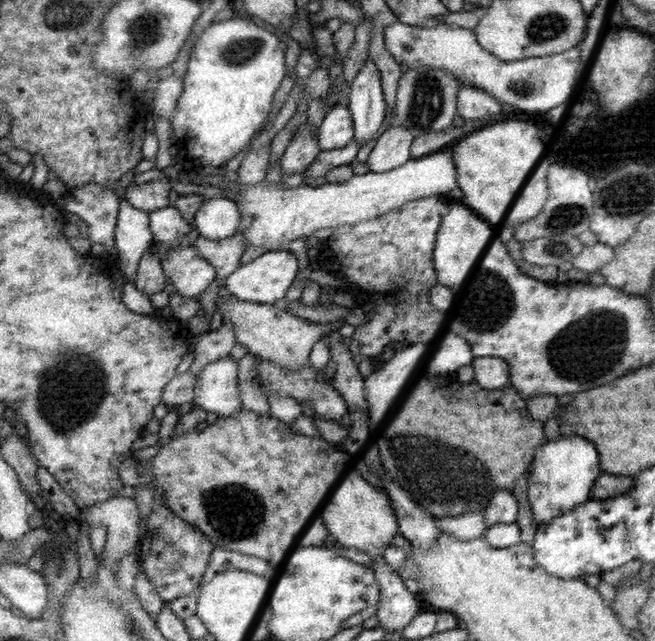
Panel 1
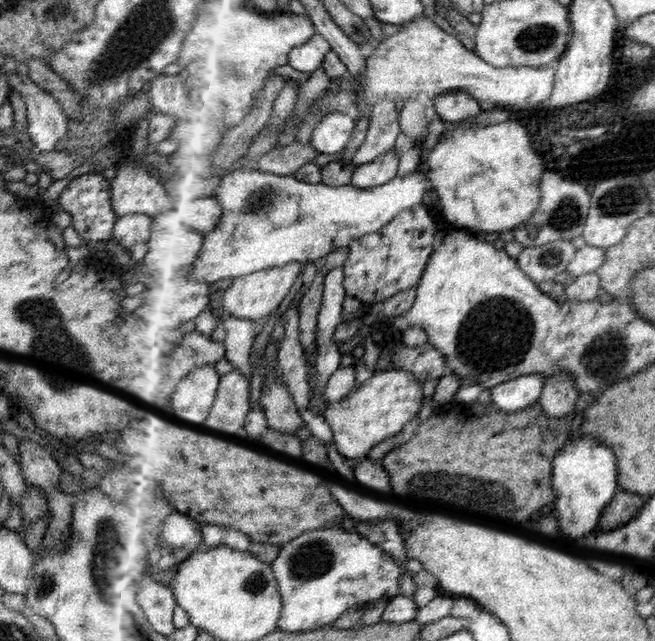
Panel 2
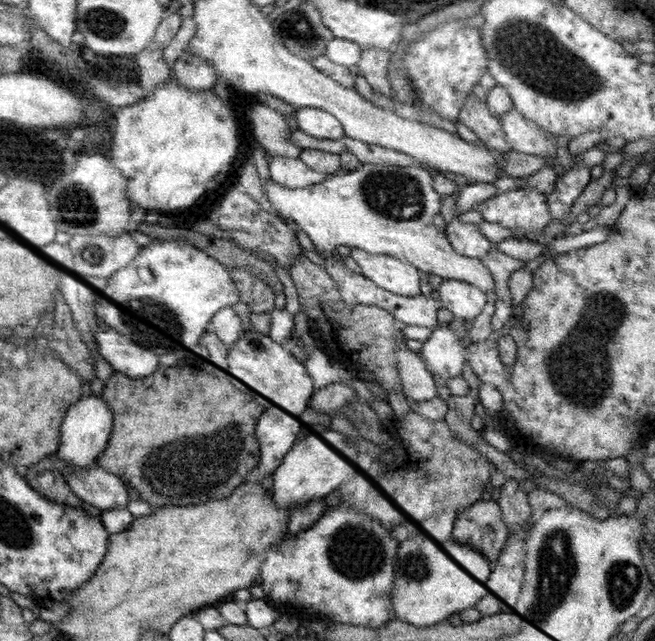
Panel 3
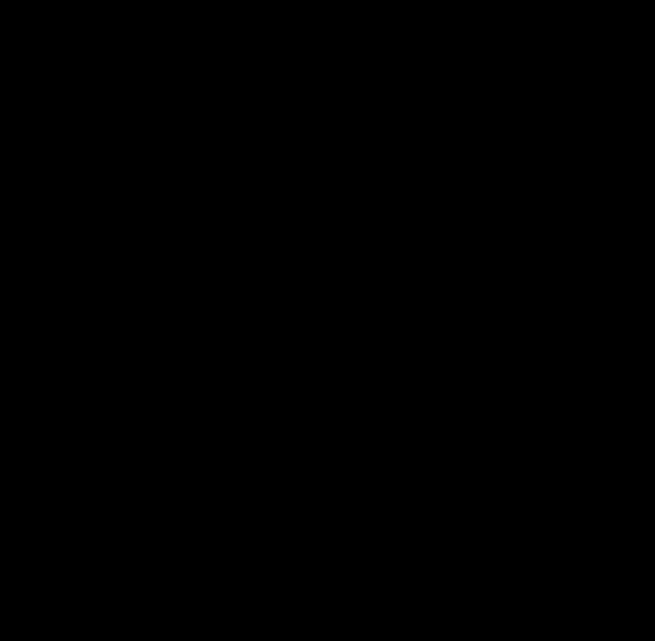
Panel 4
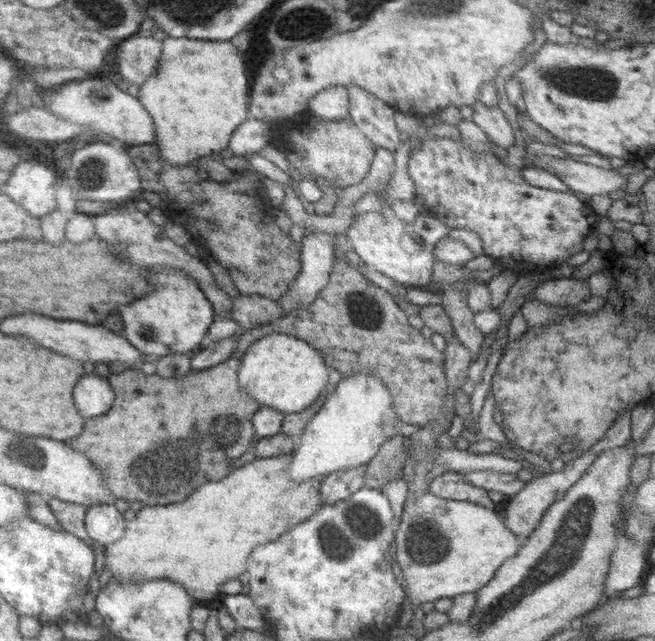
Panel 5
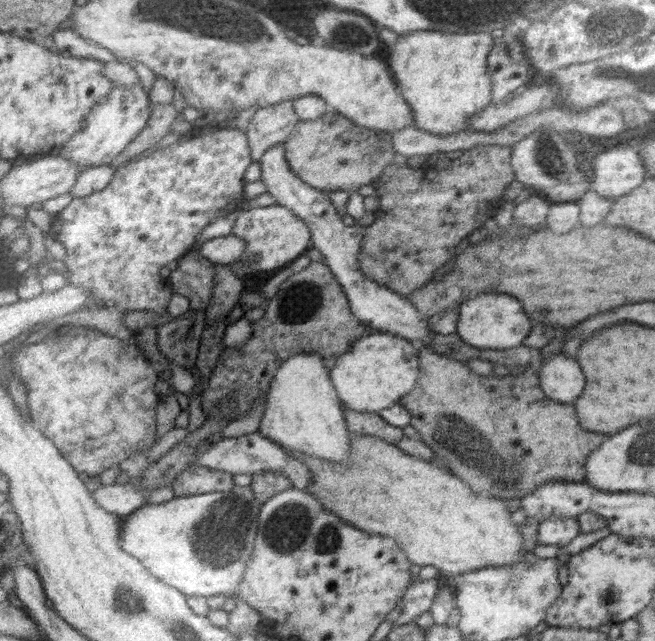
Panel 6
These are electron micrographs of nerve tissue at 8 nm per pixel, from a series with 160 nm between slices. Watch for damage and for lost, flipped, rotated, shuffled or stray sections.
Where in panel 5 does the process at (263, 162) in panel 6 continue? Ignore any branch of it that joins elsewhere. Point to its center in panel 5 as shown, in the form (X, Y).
(318, 252)

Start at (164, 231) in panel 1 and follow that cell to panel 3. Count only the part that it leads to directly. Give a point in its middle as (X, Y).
(465, 237)

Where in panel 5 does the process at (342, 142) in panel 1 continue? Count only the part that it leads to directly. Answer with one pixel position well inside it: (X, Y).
(334, 104)

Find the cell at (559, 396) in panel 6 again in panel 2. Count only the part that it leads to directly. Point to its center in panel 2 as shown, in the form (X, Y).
(584, 477)

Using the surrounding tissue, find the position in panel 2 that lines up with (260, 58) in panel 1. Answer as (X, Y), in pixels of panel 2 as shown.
(254, 57)

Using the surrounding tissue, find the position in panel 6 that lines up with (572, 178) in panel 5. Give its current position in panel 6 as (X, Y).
(86, 179)

